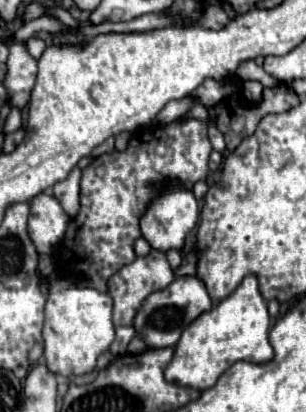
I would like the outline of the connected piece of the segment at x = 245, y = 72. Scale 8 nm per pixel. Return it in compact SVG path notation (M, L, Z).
M253 59L241 63L241 67L237 67L237 75L247 81L247 79L255 79L259 83L263 83L263 87L275 87L279 81L273 79L269 73L265 73L261 67L257 67L257 63Z

